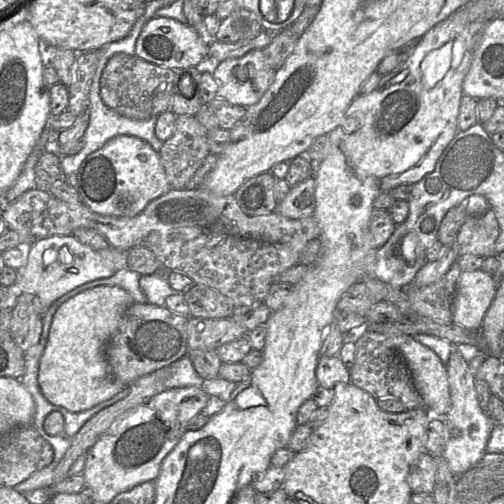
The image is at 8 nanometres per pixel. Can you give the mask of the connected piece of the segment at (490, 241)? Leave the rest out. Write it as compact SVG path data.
M493 210L479 216L468 216L456 238L459 256L473 254L486 258L493 255L499 234L500 226Z

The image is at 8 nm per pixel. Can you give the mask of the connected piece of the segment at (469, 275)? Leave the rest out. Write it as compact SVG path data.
M482 269L462 271L452 303L453 322L479 329L497 291L493 276Z

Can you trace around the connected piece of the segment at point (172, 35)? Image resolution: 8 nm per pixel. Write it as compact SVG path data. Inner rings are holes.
M154 16L143 26L136 41L135 54L138 58L172 70L195 67L209 57L209 44L187 24L172 18Z

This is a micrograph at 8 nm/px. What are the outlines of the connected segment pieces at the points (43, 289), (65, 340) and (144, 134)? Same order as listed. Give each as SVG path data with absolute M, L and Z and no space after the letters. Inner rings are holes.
M54 235L34 241L26 248L26 264L18 271L18 278L13 285L18 293L28 292L39 297L43 314L50 305L74 288L97 280L108 278L127 267L127 250L108 247L94 250L82 244L73 235Z
M102 285L81 292L58 307L53 316L38 373L39 387L50 403L71 412L82 412L111 399L123 390L123 385L114 378L110 370L107 348L116 335L126 310L133 303L133 298L123 288Z
M99 61L90 87L90 104L88 107L89 125L83 136L85 139L85 145L81 149L81 151L78 152L77 154L63 155L60 157L60 165L63 173L66 176L69 176L77 172L82 162L88 155L103 147L108 141L110 141L116 136L130 135L130 136L138 137L148 142L152 146L152 148L157 152L160 151L164 143L163 141L158 139L158 137L155 134L155 123L157 121L158 116L153 116L146 120L131 119L118 114L117 112L108 108L104 104L100 95L100 80L103 71L99 70L98 67L99 67Z

